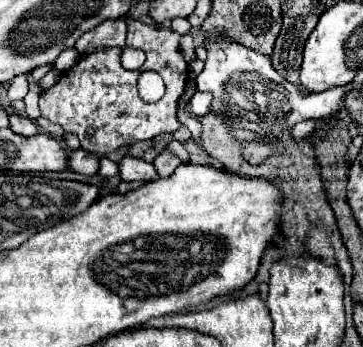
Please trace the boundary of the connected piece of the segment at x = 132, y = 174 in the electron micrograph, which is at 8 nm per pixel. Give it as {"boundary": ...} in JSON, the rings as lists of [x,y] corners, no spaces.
{"boundary":[[[124,157],[120,161],[120,177],[124,181],[152,181],[158,177],[156,169],[152,163],[142,161],[142,159],[134,159],[134,157]]]}

